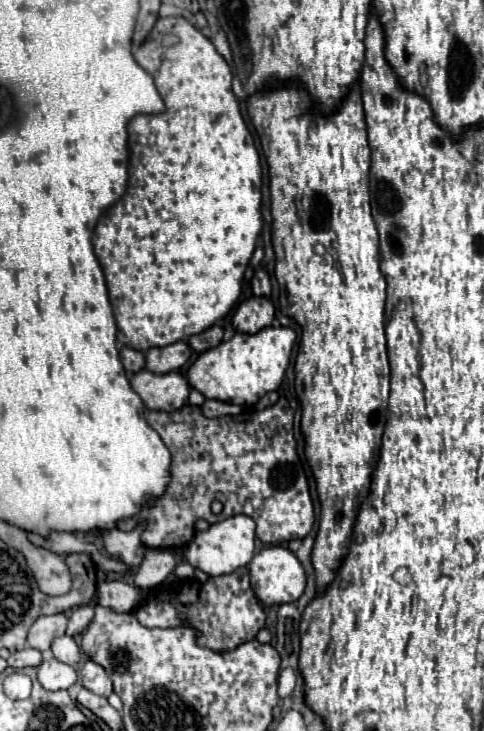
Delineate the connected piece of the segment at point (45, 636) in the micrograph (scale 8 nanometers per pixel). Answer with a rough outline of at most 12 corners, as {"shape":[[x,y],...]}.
{"shape":[[66,614],[40,616],[28,630],[28,644],[48,652],[66,632]]}

